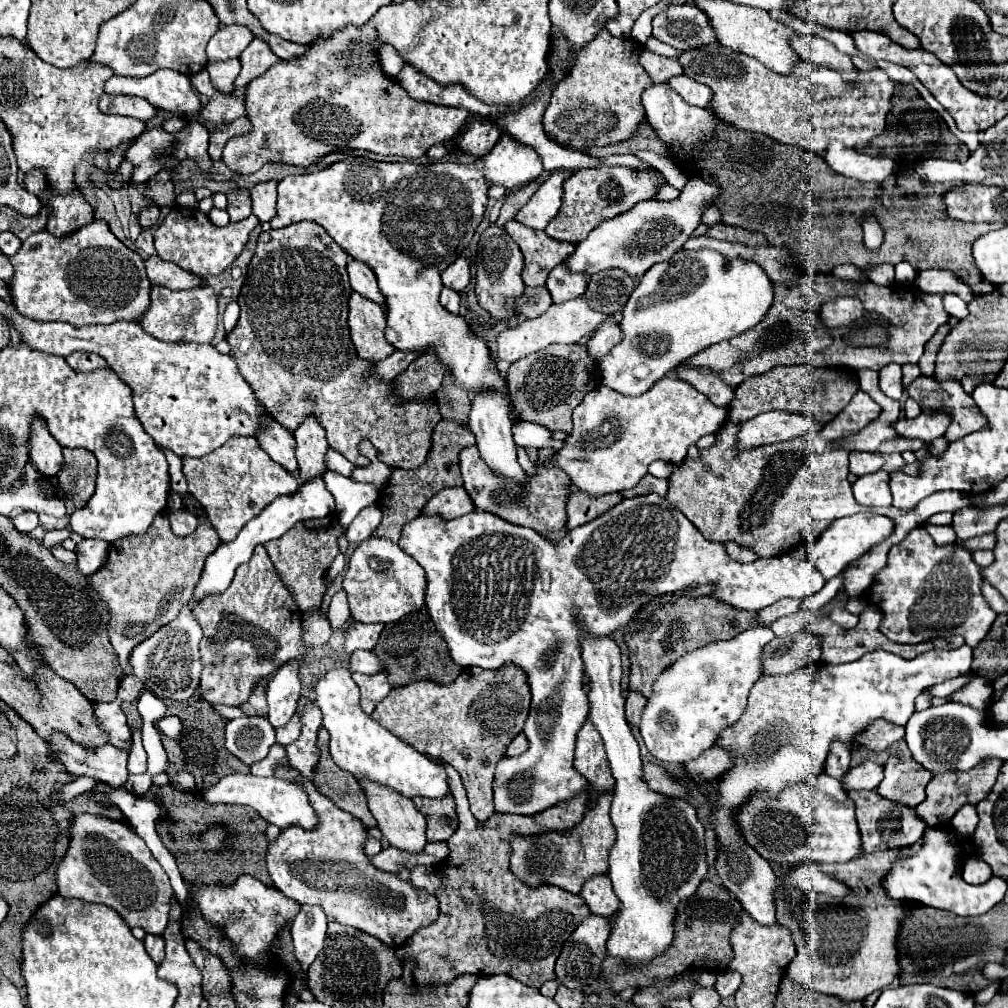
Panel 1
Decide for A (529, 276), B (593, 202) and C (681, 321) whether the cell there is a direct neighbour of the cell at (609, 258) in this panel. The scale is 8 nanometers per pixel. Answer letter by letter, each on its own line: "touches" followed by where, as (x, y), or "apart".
A: touches (570, 255)
B: touches (614, 216)
C: touches (660, 262)

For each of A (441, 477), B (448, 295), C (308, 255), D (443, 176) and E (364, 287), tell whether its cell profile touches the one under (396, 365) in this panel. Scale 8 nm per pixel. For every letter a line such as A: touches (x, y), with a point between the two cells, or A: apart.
A: apart
B: apart
C: touches (379, 377)
D: touches (408, 350)
E: apart

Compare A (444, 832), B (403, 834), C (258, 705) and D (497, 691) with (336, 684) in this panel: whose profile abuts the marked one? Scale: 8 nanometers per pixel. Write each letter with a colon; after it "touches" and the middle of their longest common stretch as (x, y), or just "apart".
A: touches (430, 798)
B: touches (383, 784)
C: apart
D: touches (400, 738)

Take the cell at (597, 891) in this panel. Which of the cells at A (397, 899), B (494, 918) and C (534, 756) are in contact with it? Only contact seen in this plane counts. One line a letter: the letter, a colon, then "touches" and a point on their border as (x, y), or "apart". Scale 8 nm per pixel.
A: apart
B: touches (585, 903)
C: apart

